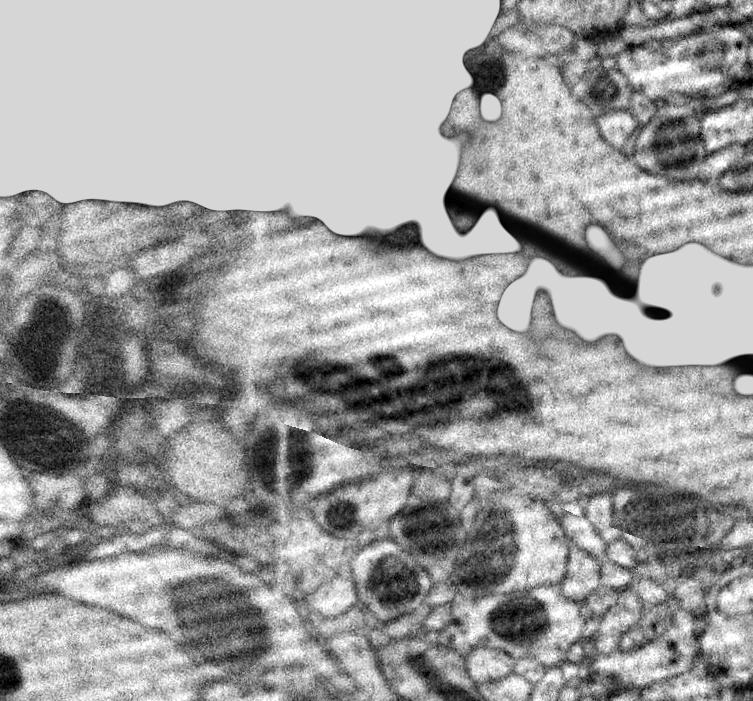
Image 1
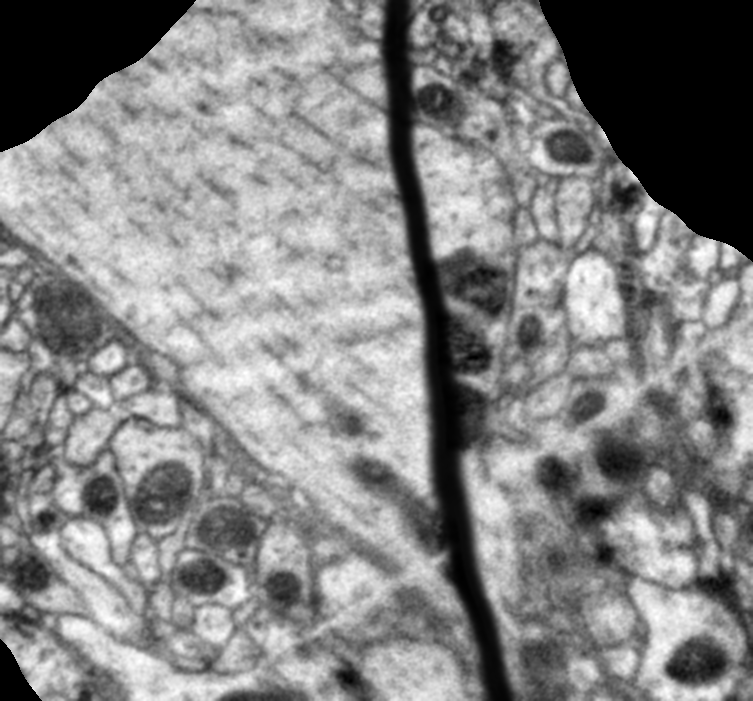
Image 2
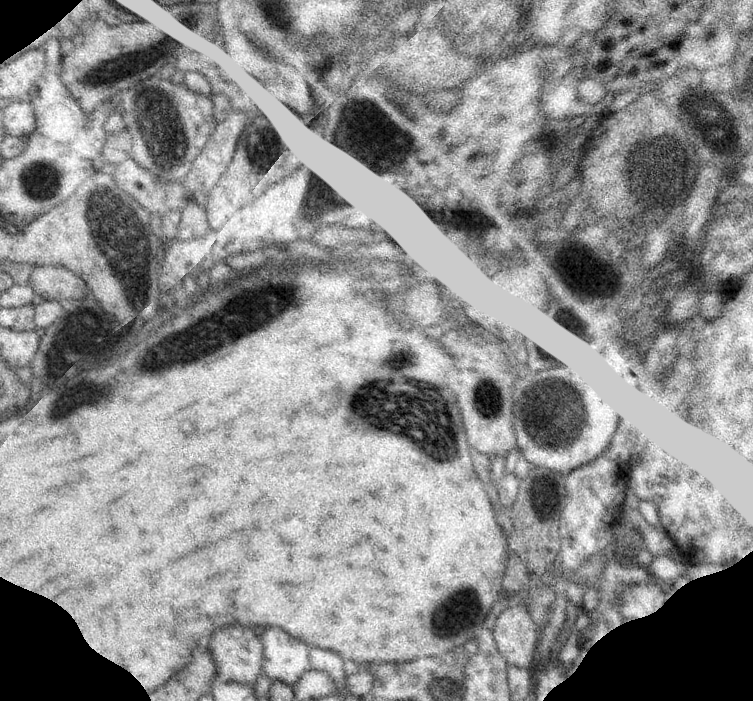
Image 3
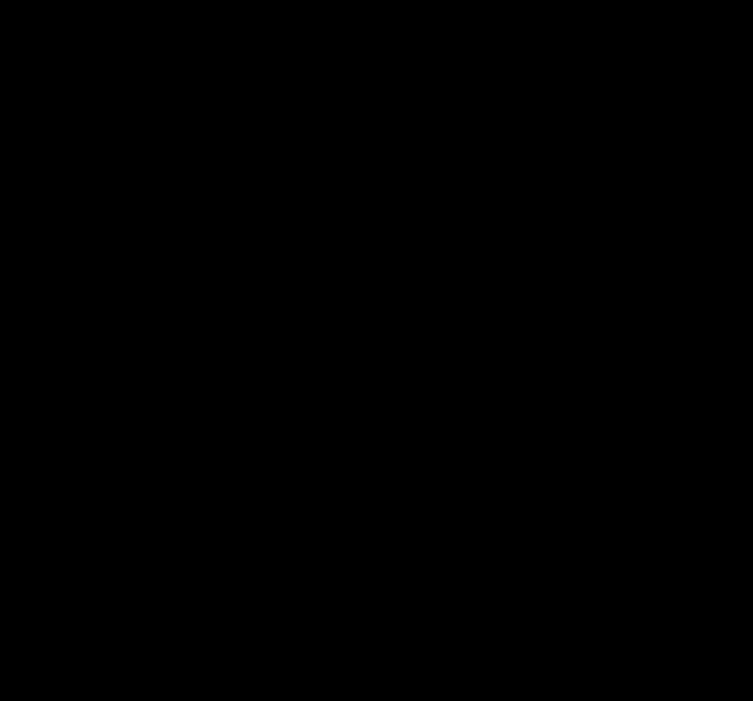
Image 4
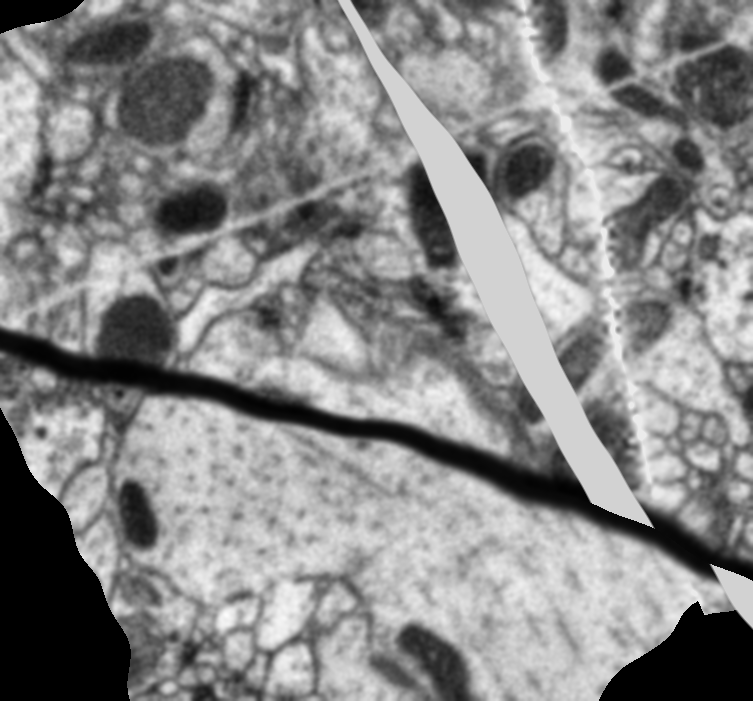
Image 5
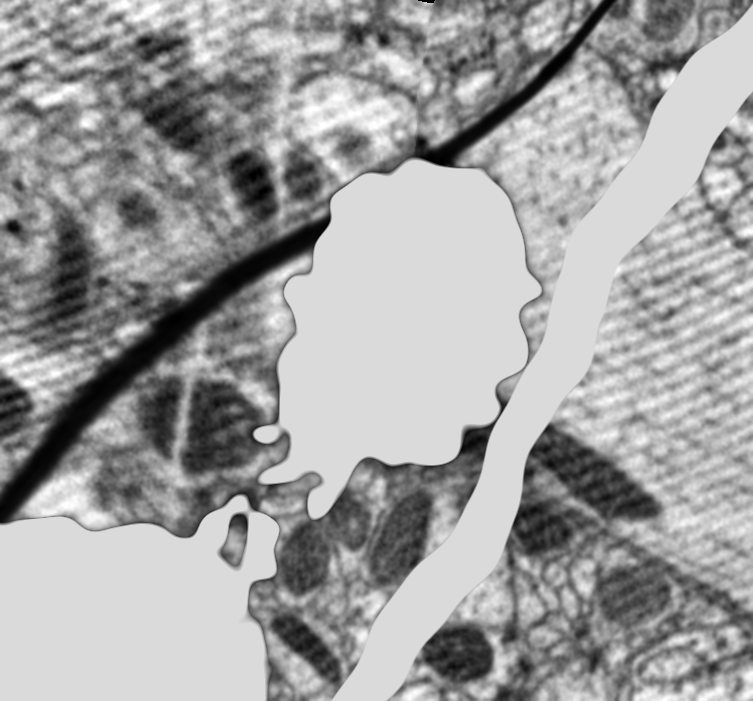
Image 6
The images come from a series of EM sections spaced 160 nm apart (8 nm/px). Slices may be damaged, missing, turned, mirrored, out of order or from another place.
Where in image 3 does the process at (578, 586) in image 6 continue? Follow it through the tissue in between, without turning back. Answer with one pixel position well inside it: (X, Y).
(15, 350)

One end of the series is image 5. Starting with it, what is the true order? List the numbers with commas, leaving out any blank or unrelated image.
5, 3, 6, 1, 2

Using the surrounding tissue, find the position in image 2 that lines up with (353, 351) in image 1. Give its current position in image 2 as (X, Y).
(405, 460)

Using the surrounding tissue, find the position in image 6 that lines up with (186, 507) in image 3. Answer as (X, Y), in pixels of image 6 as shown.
(670, 357)

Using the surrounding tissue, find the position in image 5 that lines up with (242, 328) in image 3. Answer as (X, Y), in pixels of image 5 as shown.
(454, 386)

